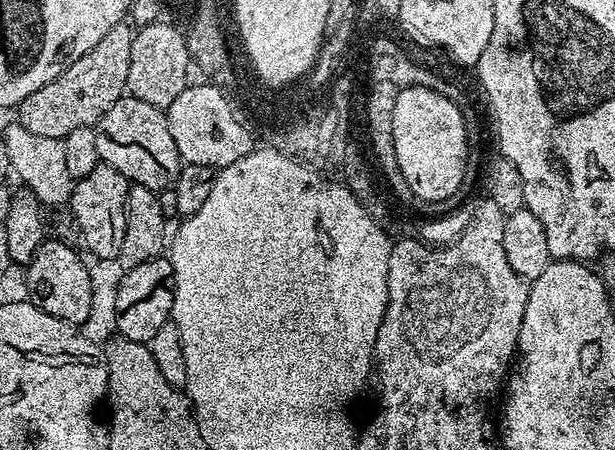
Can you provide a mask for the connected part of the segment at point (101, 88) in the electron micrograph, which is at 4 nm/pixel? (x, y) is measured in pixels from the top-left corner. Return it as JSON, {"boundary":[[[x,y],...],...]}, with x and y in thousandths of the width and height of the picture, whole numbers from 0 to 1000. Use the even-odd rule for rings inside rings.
{"boundary":[[[200,51],[182,60],[150,113],[130,122],[111,151],[98,158],[85,184],[72,184],[46,220],[39,220],[26,238],[26,269],[39,282],[39,291],[52,291],[52,300],[72,300],[72,309],[101,313],[114,291],[138,278],[154,280],[176,238],[182,238],[205,207],[208,184],[208,140],[215,133],[215,87],[220,67]]]}

